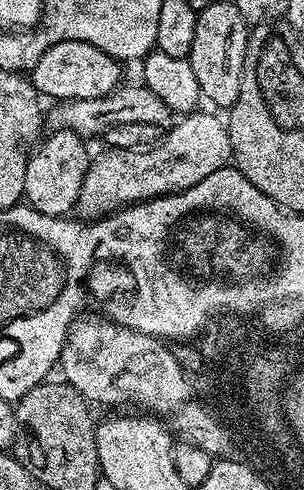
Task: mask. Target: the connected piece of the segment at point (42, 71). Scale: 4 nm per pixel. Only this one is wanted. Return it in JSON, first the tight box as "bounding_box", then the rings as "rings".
{"bounding_box":[31,40,123,100],"rings":[[[63,40],[39,56],[39,64],[35,64],[31,71],[31,81],[37,93],[46,99],[91,100],[107,96],[122,85],[121,69],[123,66],[118,59],[107,56],[107,52],[95,48],[95,44],[87,44],[83,40]]]}

